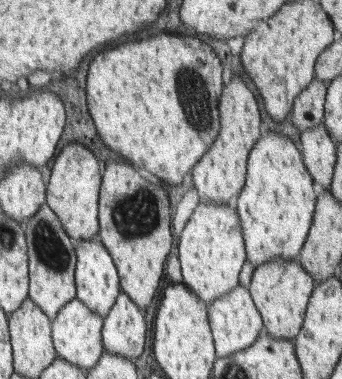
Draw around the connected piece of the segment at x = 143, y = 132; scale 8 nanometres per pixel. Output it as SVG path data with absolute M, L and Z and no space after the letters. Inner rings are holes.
M159 33L147 39L139 39L139 41L131 41L131 43L123 43L117 45L113 49L101 51L93 57L89 71L87 71L87 103L89 105L89 113L93 115L93 121L97 125L96 129L103 139L103 143L111 149L115 149L117 153L121 153L127 161L131 161L135 167L151 171L153 175L157 175L159 179L167 181L167 183L181 183L183 177L187 175L187 171L192 172L195 164L199 163L201 156L211 148L211 144L215 144L215 138L219 136L219 128L221 123L219 121L219 96L221 93L221 59L215 55L215 51L211 49L211 45L203 43L201 39L189 35L169 35L169 33Z

